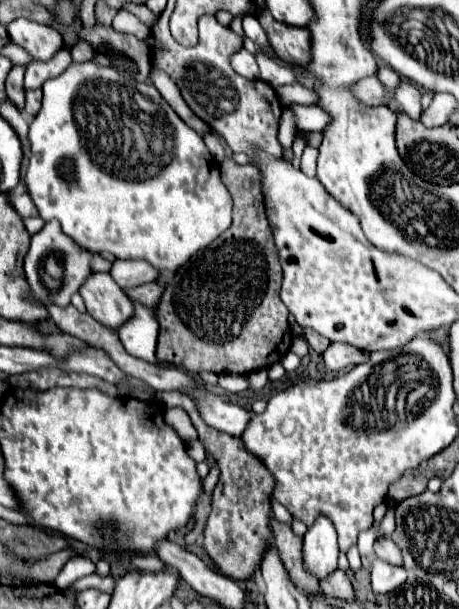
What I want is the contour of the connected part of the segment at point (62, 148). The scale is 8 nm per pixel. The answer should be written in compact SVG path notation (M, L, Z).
M95 59L85 61L85 63L71 63L67 71L63 71L59 77L43 83L43 105L29 125L29 141L31 141L31 159L29 159L29 169L25 175L25 185L27 185L27 193L31 195L33 203L39 209L39 217L43 221L57 219L63 227L63 233L69 235L75 243L79 243L87 251L93 251L93 253L107 251L115 255L117 259L143 259L155 269L159 269L161 273L165 271L175 273L183 263L187 263L187 259L191 259L191 255L207 247L231 225L233 201L227 187L221 183L217 161L205 147L203 137L197 135L169 107L169 103L161 97L161 93L151 83L139 83L131 79L129 75L121 75L115 67L103 67Z

